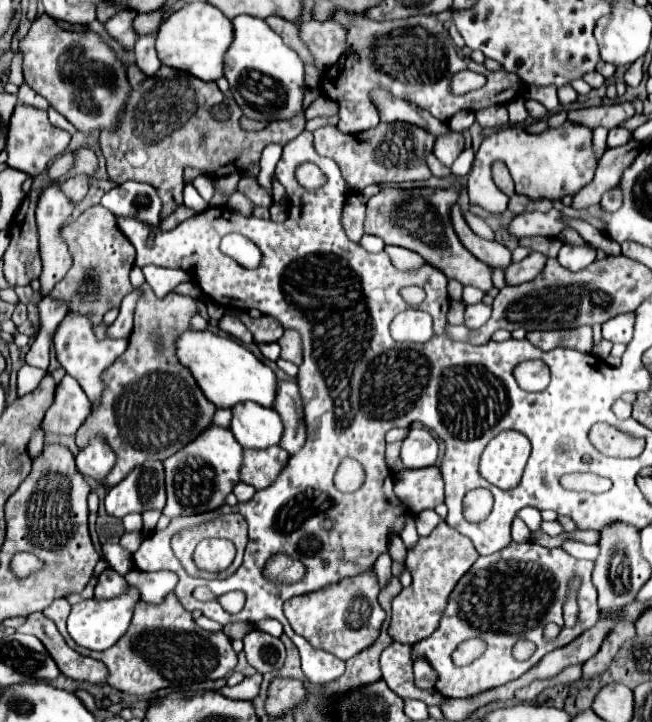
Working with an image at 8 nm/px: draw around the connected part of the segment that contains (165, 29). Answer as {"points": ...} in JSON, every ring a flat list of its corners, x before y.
{"points":[[193,2,175,10,161,26,155,38,155,50,161,64,193,74,199,80,217,80,223,76,223,54,233,42,233,24,209,2]]}

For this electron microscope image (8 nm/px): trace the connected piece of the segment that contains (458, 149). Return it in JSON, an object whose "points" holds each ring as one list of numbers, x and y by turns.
{"points":[[447,132,447,136,439,136,435,140,435,148,433,148,433,154,445,164,445,166,451,166,455,162,455,158,463,152,465,148,465,138,461,132]]}

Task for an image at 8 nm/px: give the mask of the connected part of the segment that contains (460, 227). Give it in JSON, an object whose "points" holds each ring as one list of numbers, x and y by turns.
{"points":[[453,204,451,206,451,222,453,222,453,228,455,228,455,234,459,236,461,244,475,256,479,258,481,262,489,264,489,266,501,266,501,268,507,268,511,264,511,252,495,242,495,240,483,240,479,238,465,222,463,214,461,214,461,208,459,204]]}

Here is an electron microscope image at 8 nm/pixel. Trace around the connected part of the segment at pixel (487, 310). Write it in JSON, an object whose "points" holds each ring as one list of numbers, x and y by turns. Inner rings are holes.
{"points":[[479,302,473,306,467,306,465,310,465,326,467,328,481,328,489,318,491,318,491,306]]}

